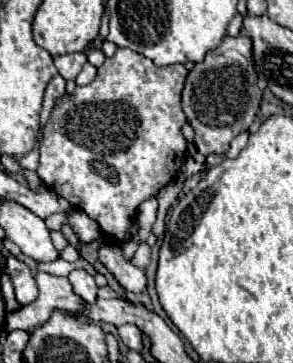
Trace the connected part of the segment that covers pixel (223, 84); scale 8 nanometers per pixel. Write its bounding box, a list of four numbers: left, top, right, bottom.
[182,34,262,156]

